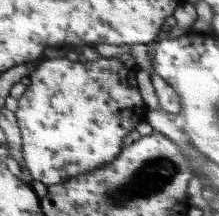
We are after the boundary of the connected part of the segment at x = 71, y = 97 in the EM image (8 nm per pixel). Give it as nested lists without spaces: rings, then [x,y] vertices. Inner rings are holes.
[[[132,52],[118,54],[116,57],[102,57],[100,61],[90,61],[90,63],[76,63],[72,59],[52,59],[52,61],[46,61],[38,67],[38,71],[33,71],[31,84],[27,86],[26,92],[19,99],[19,108],[17,109],[17,116],[23,131],[24,140],[24,157],[27,167],[33,175],[33,179],[42,181],[46,186],[57,186],[59,183],[64,183],[79,175],[89,174],[95,169],[107,166],[109,163],[115,162],[118,159],[118,155],[122,154],[125,150],[124,139],[142,123],[142,121],[148,121],[149,110],[146,108],[146,101],[142,97],[142,91],[140,91],[140,83],[138,83],[138,70],[142,67],[137,62],[136,56]]]

